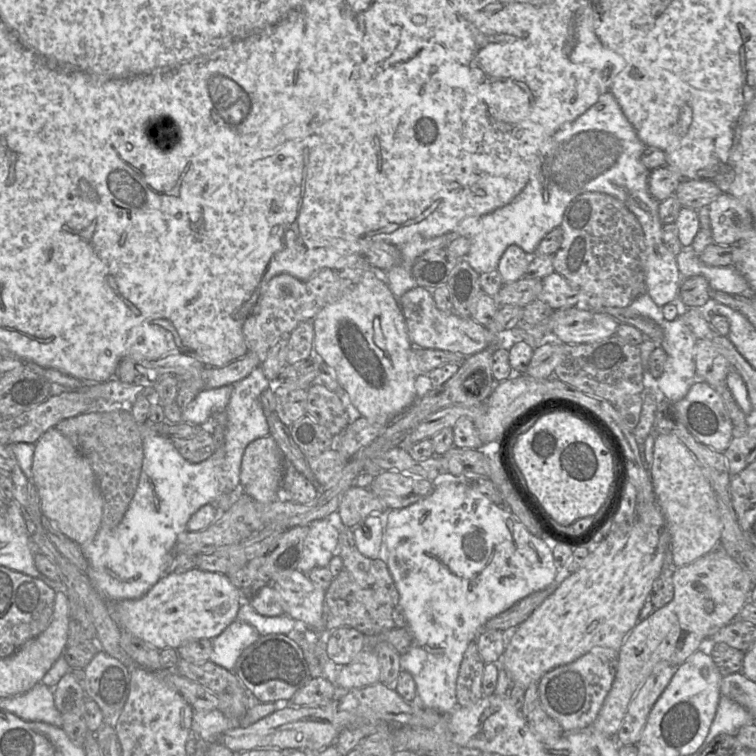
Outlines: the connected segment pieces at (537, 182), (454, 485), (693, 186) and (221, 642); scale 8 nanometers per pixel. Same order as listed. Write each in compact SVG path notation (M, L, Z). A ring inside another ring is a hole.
M606 92L582 115L564 124L545 142L526 187L510 203L488 214L465 218L446 234L436 237L416 236L402 245L395 245L400 252L399 263L381 272L392 295L398 300L406 291L417 287L411 270L418 256L432 248L446 247L459 236L469 240L469 251L464 259L479 275L497 270L503 253L510 245L517 245L533 256L546 234L561 226L571 201L586 192L611 195L636 216L645 240L646 292L659 307L677 302L682 281L693 276L705 277L711 290L727 294L749 293L752 290L750 284L736 266L707 266L691 245L683 247L677 256L666 248L662 241L663 224L658 212L660 202L649 192L650 171L641 161L645 148L615 96Z
M449 473L439 475L432 481L433 491L422 500L401 509L388 510L387 526L382 541L382 556L393 578L398 591L399 603L407 622L407 630L412 637L412 643L407 653L400 656L400 669L411 674L415 681L417 703L424 708L436 710L441 714L449 715L459 707L456 698L456 682L464 652L468 645L476 641L485 624L491 618L501 614L520 600L532 593L544 590L553 584L559 585L569 574L565 568L560 568L553 557L552 544L545 538L532 535L527 528L505 507L491 502L482 493L461 483L452 481L455 477Z
M683 179L675 191L682 207L699 210L717 199L723 191L711 180Z
M235 620L221 634L212 639L210 661L228 671L233 671L242 652L260 637L249 623Z

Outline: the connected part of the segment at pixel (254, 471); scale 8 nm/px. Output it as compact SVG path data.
M269 435L248 444L243 454L239 493L260 503L279 499L285 471L285 459Z

